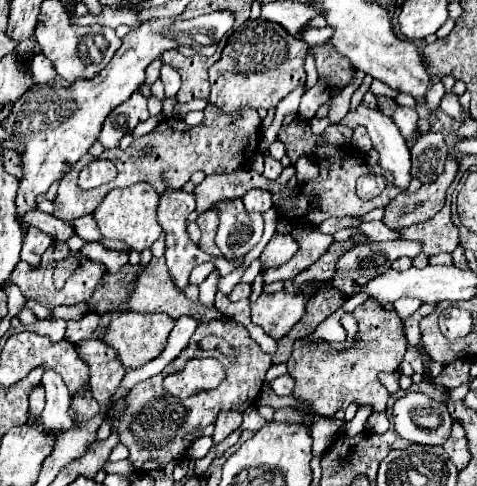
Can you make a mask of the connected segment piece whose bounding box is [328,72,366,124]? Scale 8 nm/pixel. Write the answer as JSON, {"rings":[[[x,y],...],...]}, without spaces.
{"rings":[[[356,72],[354,80],[352,80],[340,94],[334,94],[334,96],[330,98],[330,110],[328,110],[328,122],[330,122],[330,124],[340,124],[340,122],[346,118],[348,108],[350,108],[350,96],[352,96],[354,90],[362,84],[364,76],[366,76],[364,72]]]}

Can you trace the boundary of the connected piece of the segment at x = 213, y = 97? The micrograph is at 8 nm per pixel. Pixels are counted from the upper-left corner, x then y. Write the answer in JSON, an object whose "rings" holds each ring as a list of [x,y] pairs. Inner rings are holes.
{"rings":[[[248,20],[242,30],[234,30],[218,62],[208,70],[210,74],[210,104],[230,116],[238,116],[240,110],[270,110],[284,96],[304,84],[304,58],[308,44],[288,34],[280,24],[268,20]]]}

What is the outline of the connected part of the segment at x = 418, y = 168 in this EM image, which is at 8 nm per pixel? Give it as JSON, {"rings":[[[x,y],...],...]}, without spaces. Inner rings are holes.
{"rings":[[[428,132],[418,136],[414,146],[410,148],[412,152],[412,178],[418,178],[422,184],[434,182],[444,168],[448,148],[438,132]]]}

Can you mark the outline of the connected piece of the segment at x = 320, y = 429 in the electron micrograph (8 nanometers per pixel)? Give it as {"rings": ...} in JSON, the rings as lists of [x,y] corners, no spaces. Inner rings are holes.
{"rings":[[[316,416],[316,422],[312,424],[312,454],[322,458],[324,450],[336,440],[340,432],[344,432],[344,422],[342,420],[328,420],[324,416]]]}

